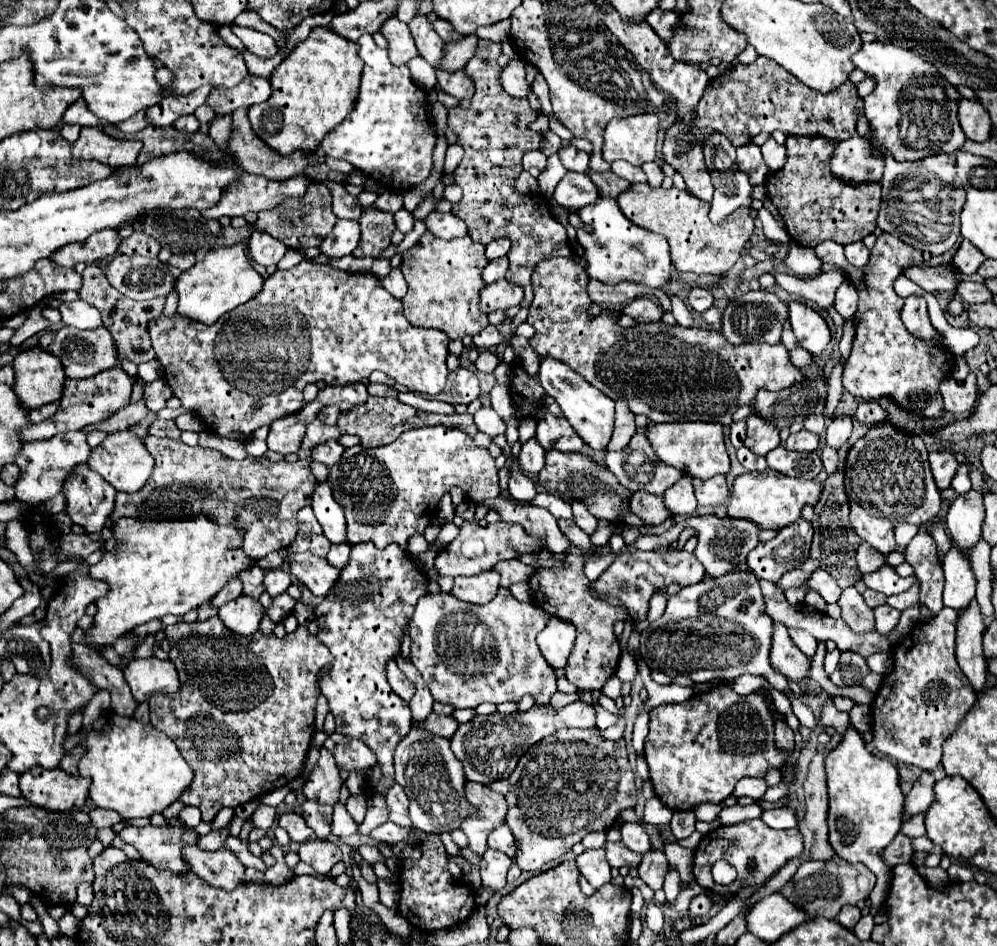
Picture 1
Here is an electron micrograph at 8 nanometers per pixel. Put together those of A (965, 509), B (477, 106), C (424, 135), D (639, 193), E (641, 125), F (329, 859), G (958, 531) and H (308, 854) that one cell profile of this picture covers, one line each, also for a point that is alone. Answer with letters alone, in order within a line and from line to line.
A G
B
C
D
E
F H

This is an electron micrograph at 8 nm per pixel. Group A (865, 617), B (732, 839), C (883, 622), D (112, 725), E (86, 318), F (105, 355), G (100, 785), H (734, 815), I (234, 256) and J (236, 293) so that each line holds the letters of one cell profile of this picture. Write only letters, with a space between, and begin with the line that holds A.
A
B
C
D G
E
F
H
I J

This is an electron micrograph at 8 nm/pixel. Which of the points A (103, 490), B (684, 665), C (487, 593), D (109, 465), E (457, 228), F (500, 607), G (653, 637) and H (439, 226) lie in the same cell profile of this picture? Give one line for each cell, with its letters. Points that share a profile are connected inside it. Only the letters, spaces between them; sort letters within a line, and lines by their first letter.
A
B G
C
D
E H
F

